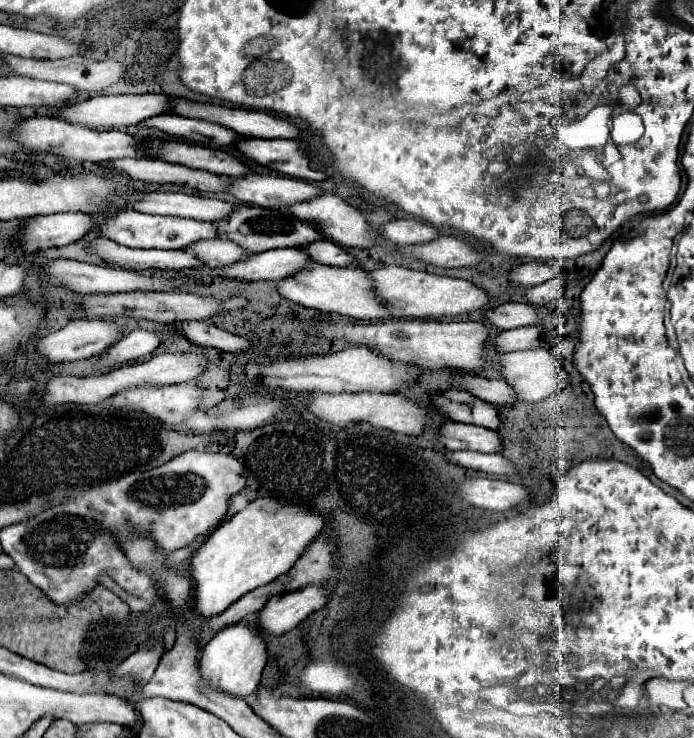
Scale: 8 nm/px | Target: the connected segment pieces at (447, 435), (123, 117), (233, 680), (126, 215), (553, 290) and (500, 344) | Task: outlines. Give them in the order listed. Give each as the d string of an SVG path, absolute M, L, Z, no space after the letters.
M445 423L439 431L439 441L451 449L469 449L479 453L501 453L503 437L499 431L491 431L479 425L465 423Z
M101 95L75 105L67 105L61 109L61 117L69 123L79 123L85 127L121 127L121 125L137 125L153 115L173 113L173 99L167 95Z
M233 623L219 629L215 637L203 647L201 673L211 683L211 687L217 687L237 697L247 697L257 689L267 659L269 659L269 651L261 629L243 623Z
M123 209L113 219L107 219L99 225L101 233L125 247L133 249L185 249L191 243L203 241L203 239L223 239L223 235L215 229L213 223L193 221L193 219L181 219L181 217L161 217L161 215L145 215L139 211Z
M555 277L555 279L541 283L541 285L529 287L525 291L525 295L527 295L529 303L541 307L541 305L551 305L559 295L563 295L563 291L565 291L565 279Z
M539 325L503 331L503 333L495 339L495 347L497 347L497 351L501 351L501 353L535 349L535 347L541 347L541 333L543 333L543 327L539 327Z

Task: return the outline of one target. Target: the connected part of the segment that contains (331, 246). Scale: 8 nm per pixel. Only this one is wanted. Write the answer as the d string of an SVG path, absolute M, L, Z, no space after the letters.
M323 239L323 241L317 241L317 243L309 243L303 247L313 261L317 263L323 263L323 265L333 265L333 267L355 267L357 265L357 259L347 253L343 247Z

